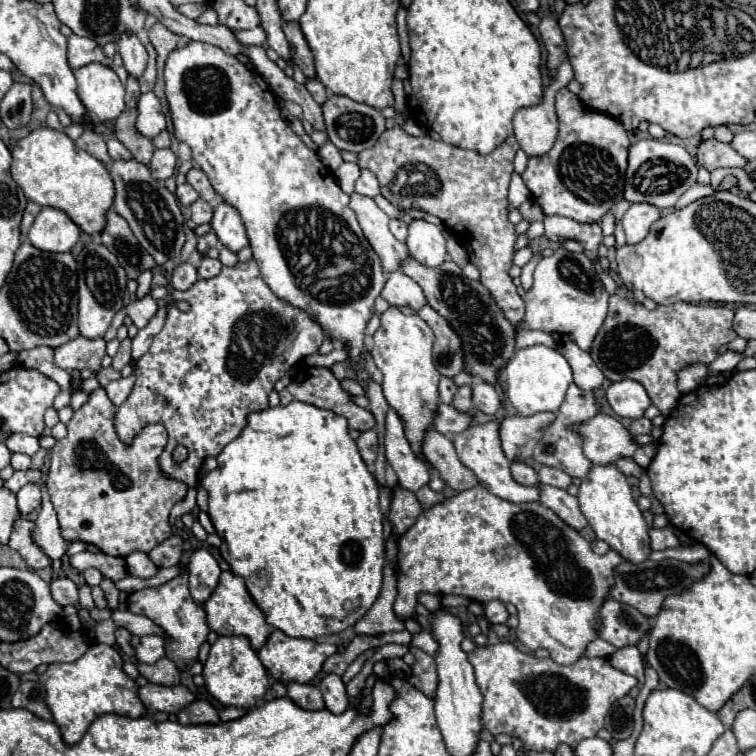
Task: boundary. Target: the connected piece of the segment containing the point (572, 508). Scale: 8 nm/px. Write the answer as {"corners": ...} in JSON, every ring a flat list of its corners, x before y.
{"corners":[[538,484,538,488,540,488,540,504,554,510,568,526,582,530,588,524,578,508,578,500,570,496,566,490,546,486,546,484]]}

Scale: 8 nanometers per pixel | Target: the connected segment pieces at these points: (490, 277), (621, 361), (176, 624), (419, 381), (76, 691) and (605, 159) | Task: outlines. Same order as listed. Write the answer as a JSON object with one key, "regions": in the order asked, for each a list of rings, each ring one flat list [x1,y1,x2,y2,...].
{"regions":[[[394,126,392,130,386,130,382,138,372,148,366,148,358,154,358,166,372,170,382,188,382,196,394,204,398,210,408,210,408,208,418,208,422,212,428,212,432,216,438,216,458,238,458,242,464,244,470,262,478,268,480,272,480,282,492,292,494,300,510,318,510,322,518,324,524,318,524,300,518,296,516,286,508,274,514,258,514,242,518,238,514,224,508,220,508,184,514,174,514,156,520,150,516,146,516,138,510,136,502,146,498,146,494,152,488,156,480,156,478,152,472,150,462,150,450,144,444,144,440,140,432,140,430,136,414,138,406,134,400,126]],[[614,294,610,296,608,316,592,344,592,360,612,382,624,378,640,382,662,416,670,416,682,396,676,388,678,372,692,364,710,364,716,360,718,348,736,338,732,320,734,310,726,305,676,302,648,310,642,304]],[[188,570,174,580,156,586,156,588,144,588,138,592,132,592,128,596,128,610,132,614,142,614,150,618,156,626,160,626,166,634,166,656,178,666,178,670,188,670,188,666,198,658,198,650,202,642,206,642,208,626,206,626,206,612,202,606,198,606,188,592]],[[390,306,380,318,382,318,382,326,374,332,372,358,378,370,384,374,384,382,382,382,384,398,390,404,390,408,398,412,412,452,418,458,424,458,422,442,426,432,434,428,434,418,440,404,438,400,440,372,432,362,434,332,426,322,422,322,422,318,418,318,418,314,404,316,396,306]],[[90,644,88,650,84,652,84,656,80,656,76,662,70,664,50,664,48,670,40,676,40,684,46,688,46,706,52,712,54,722,58,724,60,732,62,732,62,740,68,746,74,746,82,740,82,736,86,734,88,726,94,722,94,718,102,716,102,714,120,714,120,716,128,716,128,718,140,718,144,714,142,710,142,702,138,702,138,698,134,698,134,690,138,690,136,682,130,680,124,672,122,672,122,658,120,652,112,646,106,644]],[[562,88,556,94,556,114,560,122,558,140,544,156,528,160,522,180,544,214,560,214,578,222,598,222,624,194,628,134,610,114,586,110,576,94]]]}

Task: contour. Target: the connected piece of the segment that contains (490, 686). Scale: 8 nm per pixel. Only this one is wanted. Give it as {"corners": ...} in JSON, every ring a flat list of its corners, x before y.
{"corners":[[500,642,494,646,476,648,472,654,468,654,474,670,476,670,476,682,484,694,484,726,494,736,496,734,510,734,512,738,520,738,524,750,532,752,554,752,558,744,568,744,572,750,580,740,594,738,604,728,604,718,610,710,610,706,626,696,638,680,634,676,628,676,620,670,616,670,608,658,580,658,576,664,560,666,552,658,538,660,532,654,520,652,512,642]]}

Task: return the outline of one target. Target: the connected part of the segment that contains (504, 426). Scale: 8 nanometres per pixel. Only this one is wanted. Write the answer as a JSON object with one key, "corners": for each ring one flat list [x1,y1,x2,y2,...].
{"corners":[[552,412,534,416,506,416,500,422,502,450,510,462,526,462,542,436,542,430,554,420]]}

